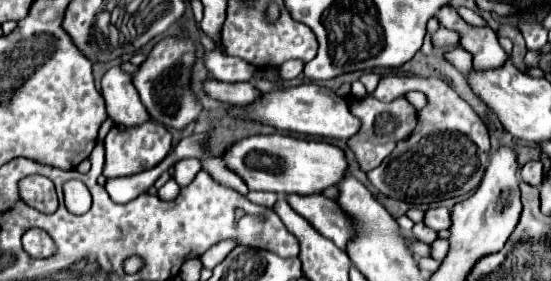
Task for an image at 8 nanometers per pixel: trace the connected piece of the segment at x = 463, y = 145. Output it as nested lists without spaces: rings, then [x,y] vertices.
[[[388,76],[386,88],[388,92],[420,90],[428,102],[418,110],[418,126],[410,138],[398,142],[390,158],[384,158],[378,168],[368,172],[370,184],[384,196],[408,204],[432,204],[476,190],[488,166],[490,140],[484,122],[474,114],[470,104],[440,78]]]

